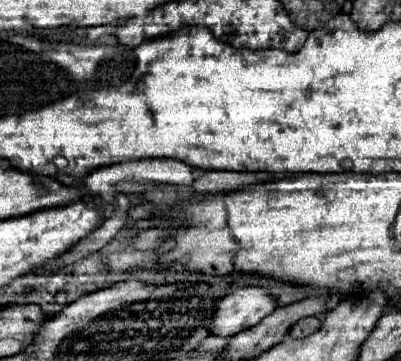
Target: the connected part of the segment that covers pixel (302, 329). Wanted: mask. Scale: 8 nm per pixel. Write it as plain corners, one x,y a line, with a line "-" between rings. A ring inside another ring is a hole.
305,317
297,325
291,327
289,335
295,337
295,339
301,339
301,337
307,337
309,333
315,333
319,327
321,327
321,319
319,317

